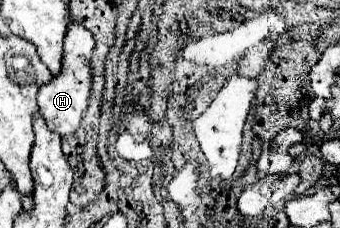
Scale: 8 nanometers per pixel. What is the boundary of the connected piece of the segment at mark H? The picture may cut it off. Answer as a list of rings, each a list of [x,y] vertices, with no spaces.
[[[68,22],[68,30],[66,30],[66,38],[64,38],[62,68],[60,68],[60,72],[56,76],[52,76],[52,80],[46,86],[40,86],[40,90],[36,94],[40,114],[44,116],[50,130],[58,132],[60,136],[68,136],[78,128],[78,124],[80,124],[80,120],[84,116],[84,110],[88,106],[90,86],[92,86],[92,76],[90,76],[92,50],[94,50],[92,32],[88,32],[82,24]]]

